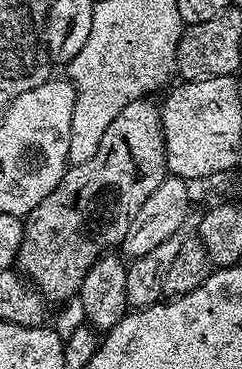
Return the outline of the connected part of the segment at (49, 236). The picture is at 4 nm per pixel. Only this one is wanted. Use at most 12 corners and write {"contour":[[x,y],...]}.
{"contour":[[119,109],[24,216],[16,266],[80,292],[166,179],[161,113]]}

